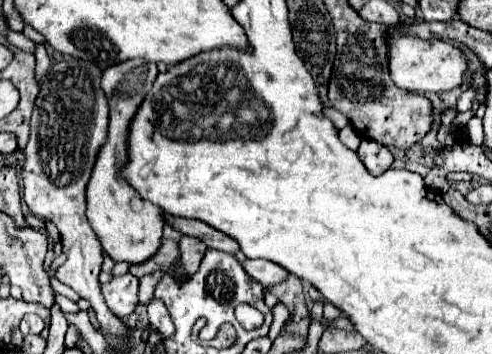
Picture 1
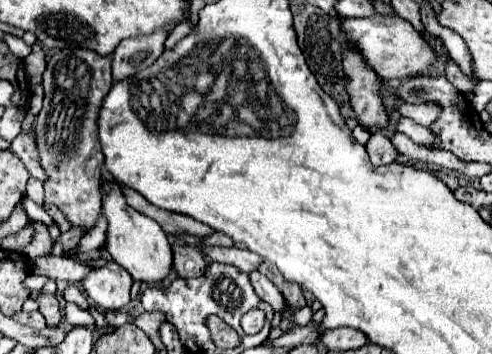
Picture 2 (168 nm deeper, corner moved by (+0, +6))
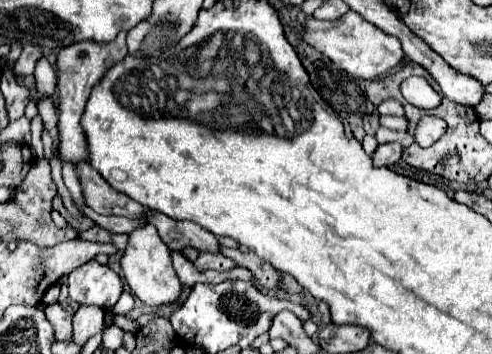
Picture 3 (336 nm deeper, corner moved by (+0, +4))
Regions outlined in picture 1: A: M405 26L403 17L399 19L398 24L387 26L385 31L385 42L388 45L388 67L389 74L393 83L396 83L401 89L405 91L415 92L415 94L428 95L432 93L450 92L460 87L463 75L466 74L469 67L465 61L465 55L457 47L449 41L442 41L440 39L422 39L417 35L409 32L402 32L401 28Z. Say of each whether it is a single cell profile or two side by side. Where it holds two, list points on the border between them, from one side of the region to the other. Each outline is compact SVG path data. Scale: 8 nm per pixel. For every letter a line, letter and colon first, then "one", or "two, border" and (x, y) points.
A: one

